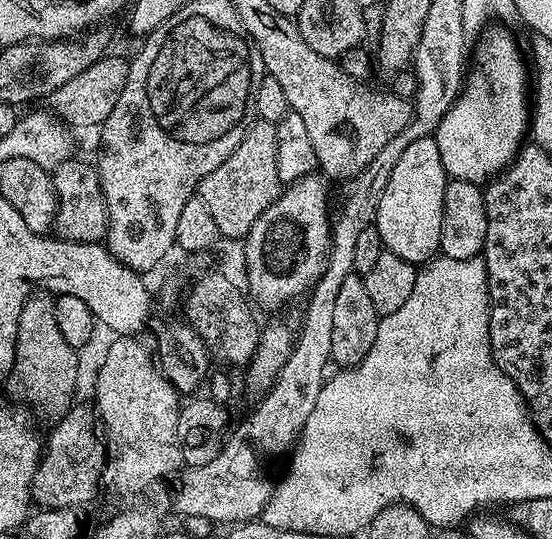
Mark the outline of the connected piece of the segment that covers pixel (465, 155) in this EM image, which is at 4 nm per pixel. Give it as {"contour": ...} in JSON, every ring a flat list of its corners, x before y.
{"contour":[[494,24,479,35,472,50,472,65,465,75,459,96,448,108,448,112,440,120,438,129,432,135,434,143,440,148,440,160,450,178,479,184,489,182,495,174,509,166,510,161,518,155,518,151,524,145,522,137,527,137,532,111,531,99,528,96,526,99,528,62,526,58,522,59,517,40,505,28,505,25]]}

